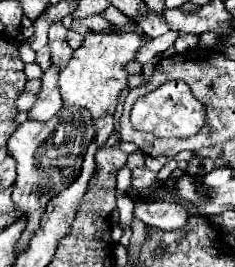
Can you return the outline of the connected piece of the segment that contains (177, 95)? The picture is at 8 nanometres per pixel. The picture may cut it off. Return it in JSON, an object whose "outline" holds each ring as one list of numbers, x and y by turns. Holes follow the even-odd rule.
{"outline":[[169,81,157,87,155,91,139,97,131,109,131,125,137,131,147,131,153,133,159,139,169,139,169,137,179,137,187,139,199,133,199,129,205,123,205,107,195,99,191,93,189,85,183,81],[149,103,149,105,145,105]]}

